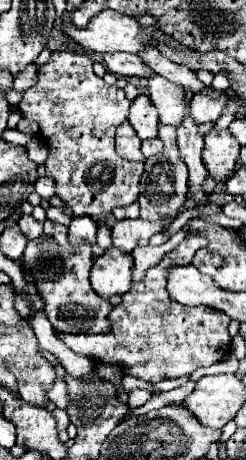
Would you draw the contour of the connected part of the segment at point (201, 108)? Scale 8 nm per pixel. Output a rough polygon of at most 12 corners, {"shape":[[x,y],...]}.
{"shape":[[197,92],[191,114],[197,124],[217,120],[227,92]]}

